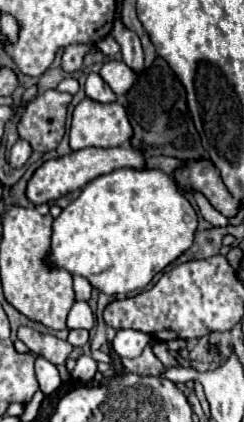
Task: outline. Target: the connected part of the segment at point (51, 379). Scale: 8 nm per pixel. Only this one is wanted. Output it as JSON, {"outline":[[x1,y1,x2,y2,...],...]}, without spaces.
{"outline":[[43,356,35,358,35,372,37,372,37,380,39,380,39,388,49,396,53,394,59,384,61,384,61,376,57,372,57,366,51,364,49,360,45,360]]}

